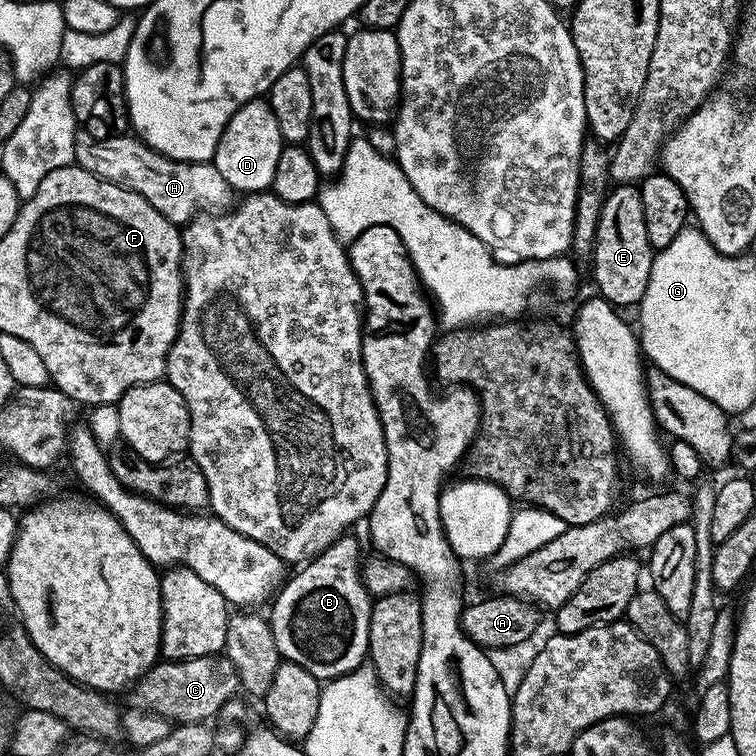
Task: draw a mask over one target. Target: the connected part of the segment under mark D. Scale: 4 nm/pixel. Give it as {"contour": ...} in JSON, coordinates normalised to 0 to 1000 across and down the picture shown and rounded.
{"contour":[[[353,131],[332,132],[307,152],[299,172],[294,172],[294,183],[288,183],[288,193],[278,214],[288,230],[299,235],[308,255],[353,254],[362,241],[368,204],[373,204],[377,193],[378,188],[368,172],[368,156],[362,156],[362,146]]]}

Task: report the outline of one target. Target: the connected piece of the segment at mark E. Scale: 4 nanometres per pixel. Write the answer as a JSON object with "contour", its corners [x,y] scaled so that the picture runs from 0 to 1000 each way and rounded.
{"contour":[[[840,242],[815,243],[799,262],[796,283],[791,288],[788,328],[783,332],[780,351],[788,381],[798,396],[808,402],[845,403],[854,389],[862,356],[865,329],[854,315],[854,283],[849,278],[849,257]]]}

